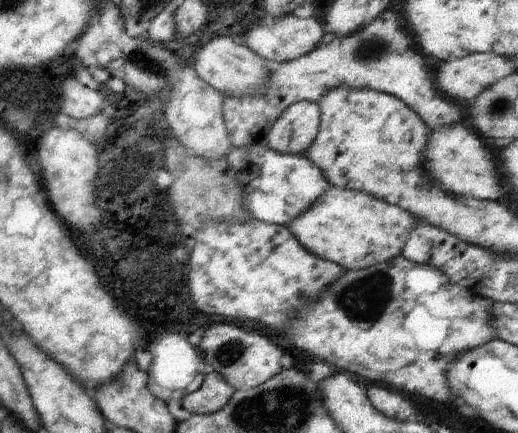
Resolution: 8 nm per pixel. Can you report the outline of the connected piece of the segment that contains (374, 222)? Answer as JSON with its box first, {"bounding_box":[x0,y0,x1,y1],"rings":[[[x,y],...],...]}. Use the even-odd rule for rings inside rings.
{"bounding_box":[287,186,415,270],"rings":[[[333,186],[309,210],[291,220],[287,228],[309,254],[335,262],[346,270],[363,270],[401,256],[415,221],[404,208],[387,204],[366,192]]]}

